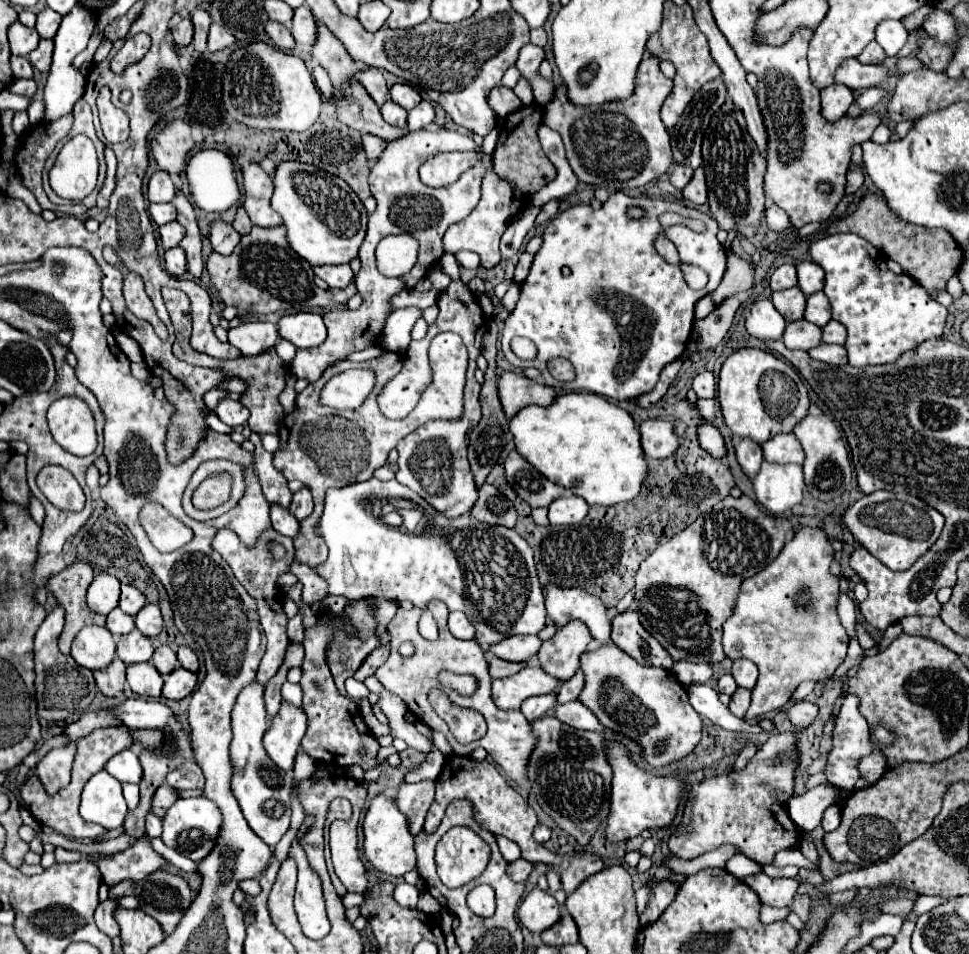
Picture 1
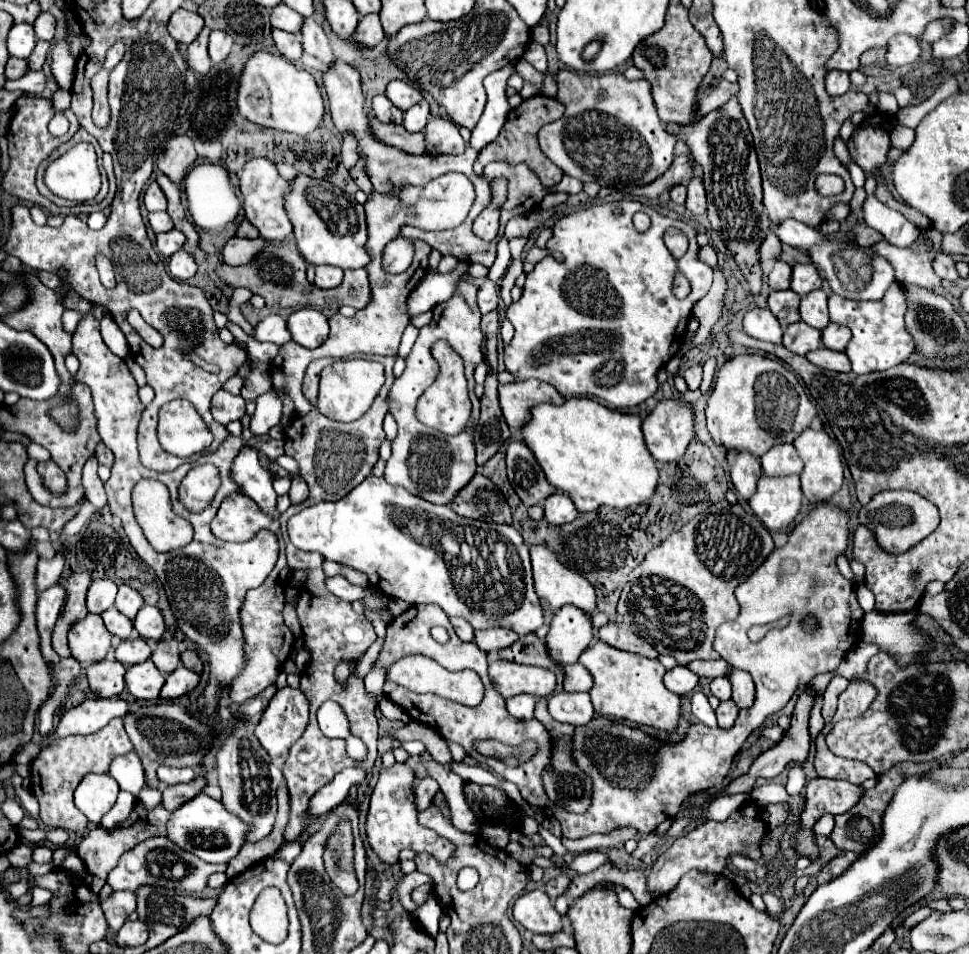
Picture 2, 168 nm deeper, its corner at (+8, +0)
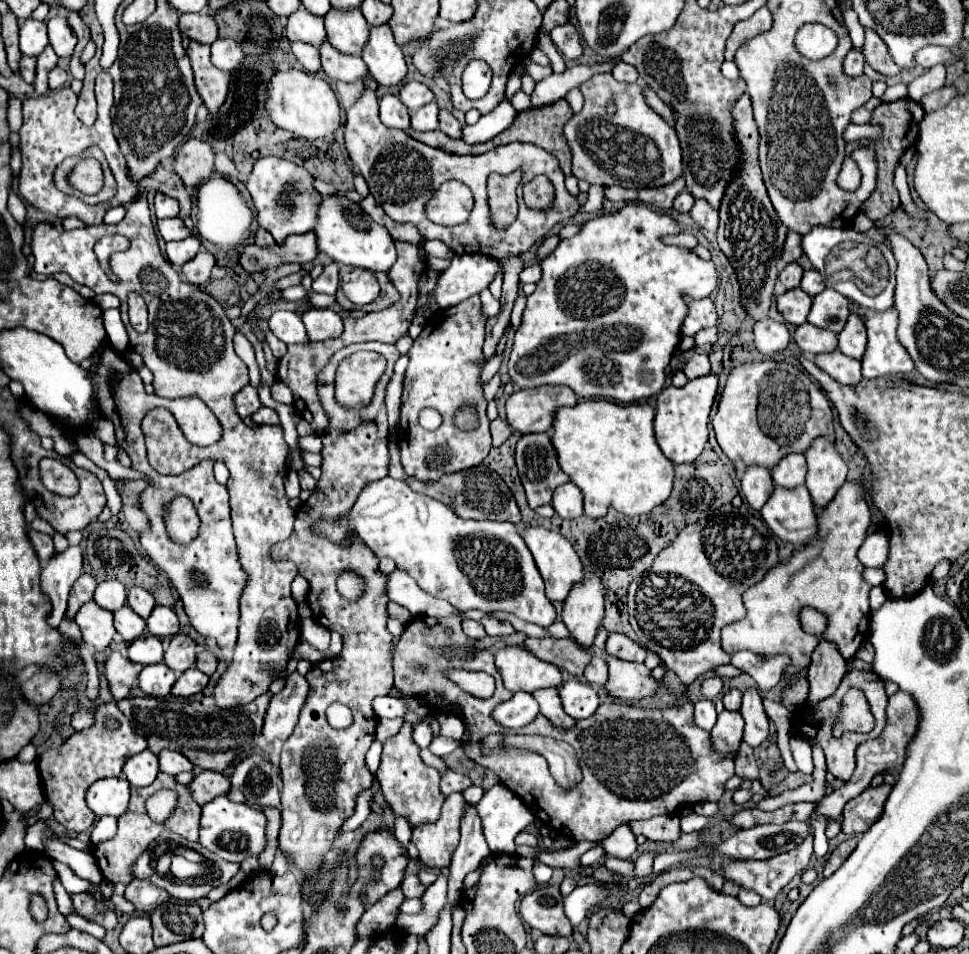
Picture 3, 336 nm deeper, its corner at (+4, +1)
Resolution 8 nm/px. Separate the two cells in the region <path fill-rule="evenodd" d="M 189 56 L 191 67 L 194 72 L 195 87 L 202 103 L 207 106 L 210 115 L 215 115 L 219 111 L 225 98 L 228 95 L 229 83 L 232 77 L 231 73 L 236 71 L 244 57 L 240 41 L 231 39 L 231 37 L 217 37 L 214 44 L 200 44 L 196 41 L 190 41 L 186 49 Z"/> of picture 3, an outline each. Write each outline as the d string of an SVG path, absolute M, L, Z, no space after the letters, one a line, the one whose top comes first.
M217 37L214 44L210 44L210 59L220 70L233 73L244 57L240 41L231 37Z
M190 41L186 52L194 72L197 93L210 115L215 115L225 103L232 75L211 63L210 45Z

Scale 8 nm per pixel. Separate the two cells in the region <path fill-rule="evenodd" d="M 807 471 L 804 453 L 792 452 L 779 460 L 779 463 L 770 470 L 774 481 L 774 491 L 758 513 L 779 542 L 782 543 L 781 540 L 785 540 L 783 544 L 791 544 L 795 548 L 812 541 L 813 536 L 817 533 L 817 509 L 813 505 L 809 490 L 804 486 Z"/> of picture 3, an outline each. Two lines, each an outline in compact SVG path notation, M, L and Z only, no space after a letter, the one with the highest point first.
M792 452L785 456L770 470L774 485L783 488L794 488L804 485L808 467L804 453Z
M774 485L770 499L758 513L777 540L802 547L817 533L817 509L804 485L783 488Z

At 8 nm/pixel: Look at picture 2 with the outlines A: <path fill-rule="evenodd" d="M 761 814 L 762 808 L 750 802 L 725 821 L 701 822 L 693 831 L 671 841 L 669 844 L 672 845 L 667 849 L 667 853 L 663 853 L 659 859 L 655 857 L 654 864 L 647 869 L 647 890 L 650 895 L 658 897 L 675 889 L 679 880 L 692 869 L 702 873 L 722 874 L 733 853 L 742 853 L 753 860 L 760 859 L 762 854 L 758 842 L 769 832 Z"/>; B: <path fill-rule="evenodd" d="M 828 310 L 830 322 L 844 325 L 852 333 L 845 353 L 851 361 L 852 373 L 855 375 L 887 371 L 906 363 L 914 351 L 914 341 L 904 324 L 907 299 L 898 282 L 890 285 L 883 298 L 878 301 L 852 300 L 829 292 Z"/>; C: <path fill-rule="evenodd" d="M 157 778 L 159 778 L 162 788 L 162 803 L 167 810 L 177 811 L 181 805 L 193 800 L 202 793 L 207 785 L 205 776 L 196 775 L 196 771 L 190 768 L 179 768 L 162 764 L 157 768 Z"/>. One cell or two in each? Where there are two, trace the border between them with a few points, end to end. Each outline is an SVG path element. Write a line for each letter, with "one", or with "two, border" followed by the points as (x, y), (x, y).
A: one
B: one
C: two, border (196, 775), (190, 781), (163, 786)

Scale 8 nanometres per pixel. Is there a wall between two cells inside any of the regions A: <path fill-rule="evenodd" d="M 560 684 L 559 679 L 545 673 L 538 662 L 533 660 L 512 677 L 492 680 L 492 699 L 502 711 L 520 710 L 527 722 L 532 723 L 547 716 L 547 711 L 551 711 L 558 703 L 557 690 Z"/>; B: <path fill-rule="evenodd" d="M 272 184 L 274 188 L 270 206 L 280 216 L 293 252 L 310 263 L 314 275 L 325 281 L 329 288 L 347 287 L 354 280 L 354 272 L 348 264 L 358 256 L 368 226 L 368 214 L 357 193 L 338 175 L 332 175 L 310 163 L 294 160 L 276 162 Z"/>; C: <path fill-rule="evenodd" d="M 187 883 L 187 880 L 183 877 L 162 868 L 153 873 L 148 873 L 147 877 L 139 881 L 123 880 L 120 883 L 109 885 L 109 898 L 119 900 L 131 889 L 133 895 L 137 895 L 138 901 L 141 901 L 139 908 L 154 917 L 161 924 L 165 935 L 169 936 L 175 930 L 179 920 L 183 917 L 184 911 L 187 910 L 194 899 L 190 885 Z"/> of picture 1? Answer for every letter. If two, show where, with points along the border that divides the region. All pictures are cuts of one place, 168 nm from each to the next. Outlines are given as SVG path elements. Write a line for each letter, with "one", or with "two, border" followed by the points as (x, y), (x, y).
A: two, border (556, 691), (529, 696), (520, 705), (520, 709)
B: two, border (347, 264), (322, 264), (316, 265), (313, 268)
C: one

